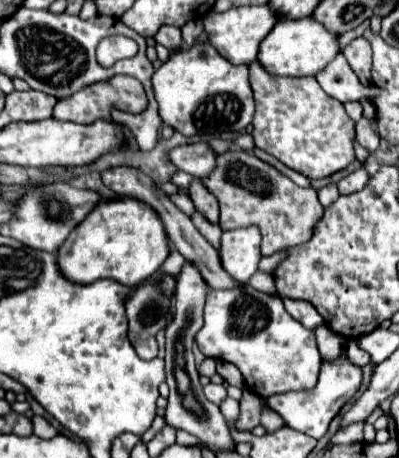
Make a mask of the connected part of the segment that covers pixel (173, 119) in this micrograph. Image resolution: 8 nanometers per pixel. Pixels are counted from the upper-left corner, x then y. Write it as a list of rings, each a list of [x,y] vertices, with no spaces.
[[[196,42],[192,48],[182,48],[154,72],[152,76],[154,84],[154,94],[158,100],[160,116],[162,120],[178,130],[184,136],[194,136],[194,134],[212,134],[212,132],[244,132],[246,126],[254,118],[254,102],[252,102],[252,88],[248,82],[248,66],[234,66],[226,58],[218,54],[210,42]]]

